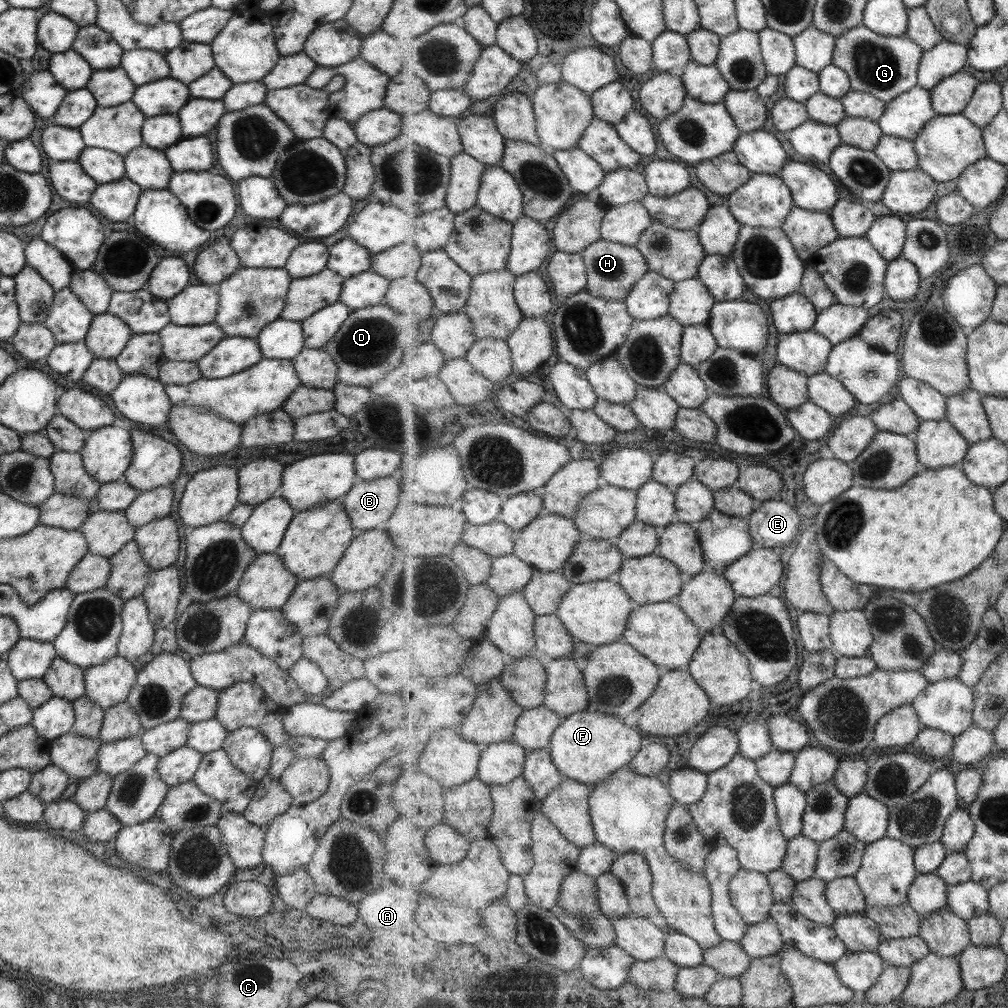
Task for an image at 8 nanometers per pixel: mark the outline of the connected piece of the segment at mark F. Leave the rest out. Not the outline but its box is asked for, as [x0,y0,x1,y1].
[550,708,643,785]

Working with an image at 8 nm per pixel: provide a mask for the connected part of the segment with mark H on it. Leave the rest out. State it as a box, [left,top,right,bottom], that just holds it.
[581,238,651,301]

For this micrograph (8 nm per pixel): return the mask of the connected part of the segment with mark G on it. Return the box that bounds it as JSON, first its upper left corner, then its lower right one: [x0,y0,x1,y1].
[833,25,924,103]

